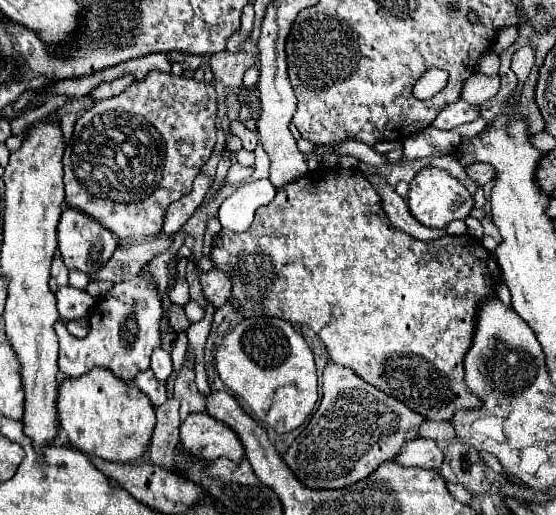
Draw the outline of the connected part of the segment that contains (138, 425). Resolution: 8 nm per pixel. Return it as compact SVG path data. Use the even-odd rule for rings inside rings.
M102 367L92 369L88 375L82 375L80 379L66 377L60 383L58 417L60 417L60 427L66 431L70 443L76 449L80 449L82 453L88 453L88 455L108 459L108 461L132 461L132 459L142 457L150 447L152 431L156 425L154 405L150 403L150 399L146 399L146 395L140 389L136 389L134 383L124 383L122 379L118 379L116 375L112 375L110 371L106 371Z

